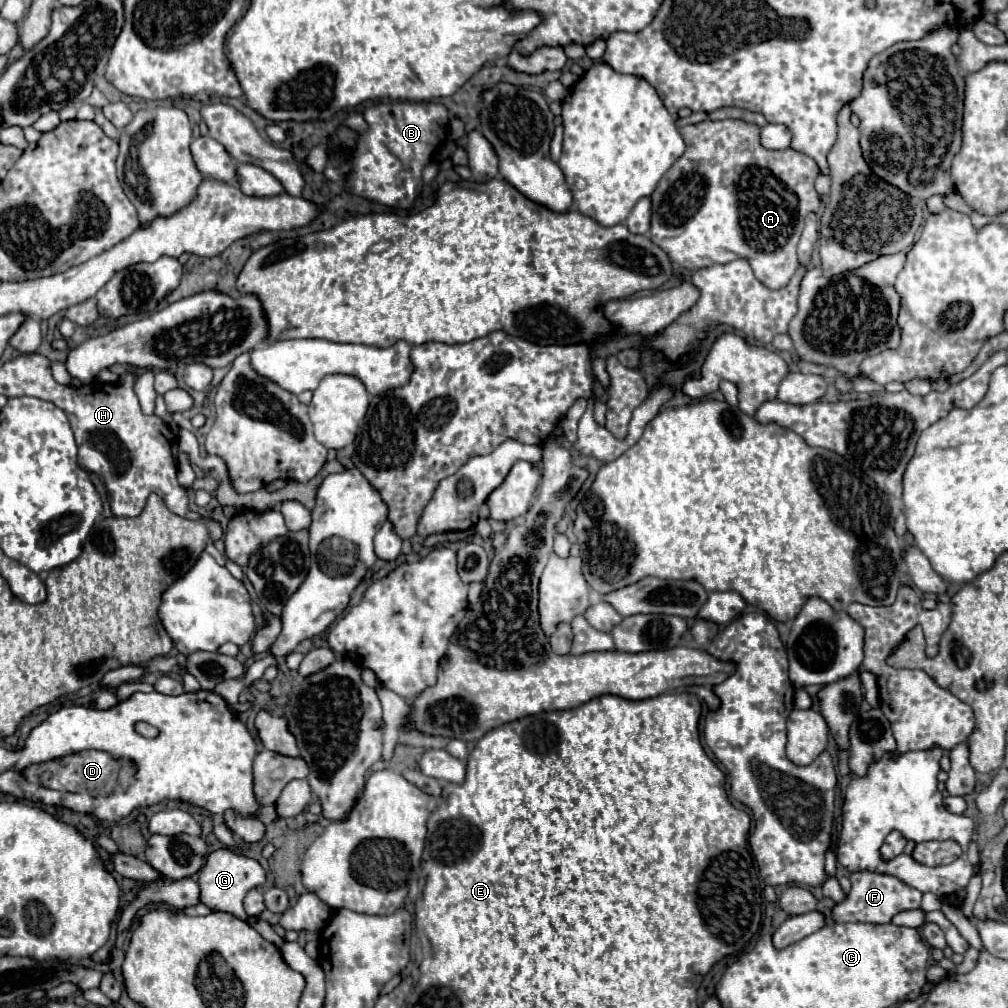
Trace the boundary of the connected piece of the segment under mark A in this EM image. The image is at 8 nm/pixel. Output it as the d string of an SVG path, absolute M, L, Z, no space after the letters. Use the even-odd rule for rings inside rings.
M724 119L702 121L680 129L686 143L684 155L666 171L656 191L652 193L652 229L650 239L668 253L670 261L682 269L696 271L710 265L730 263L738 257L748 259L752 271L760 283L768 289L782 289L792 279L800 261L796 245L808 213L820 209L820 197L814 189L818 177L818 165L794 149L770 151L760 145L758 125ZM694 201L696 209L688 207Z

